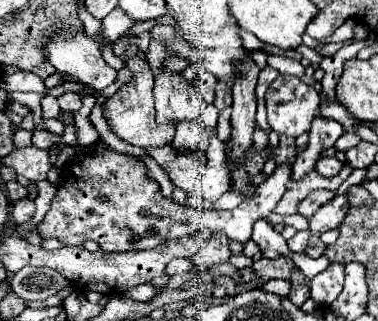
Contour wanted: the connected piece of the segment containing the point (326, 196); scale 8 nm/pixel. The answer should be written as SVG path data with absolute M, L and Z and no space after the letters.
M314 190L314 192L310 192L310 194L300 202L298 214L304 216L304 218L310 218L322 204L330 202L334 196L336 196L334 190Z

